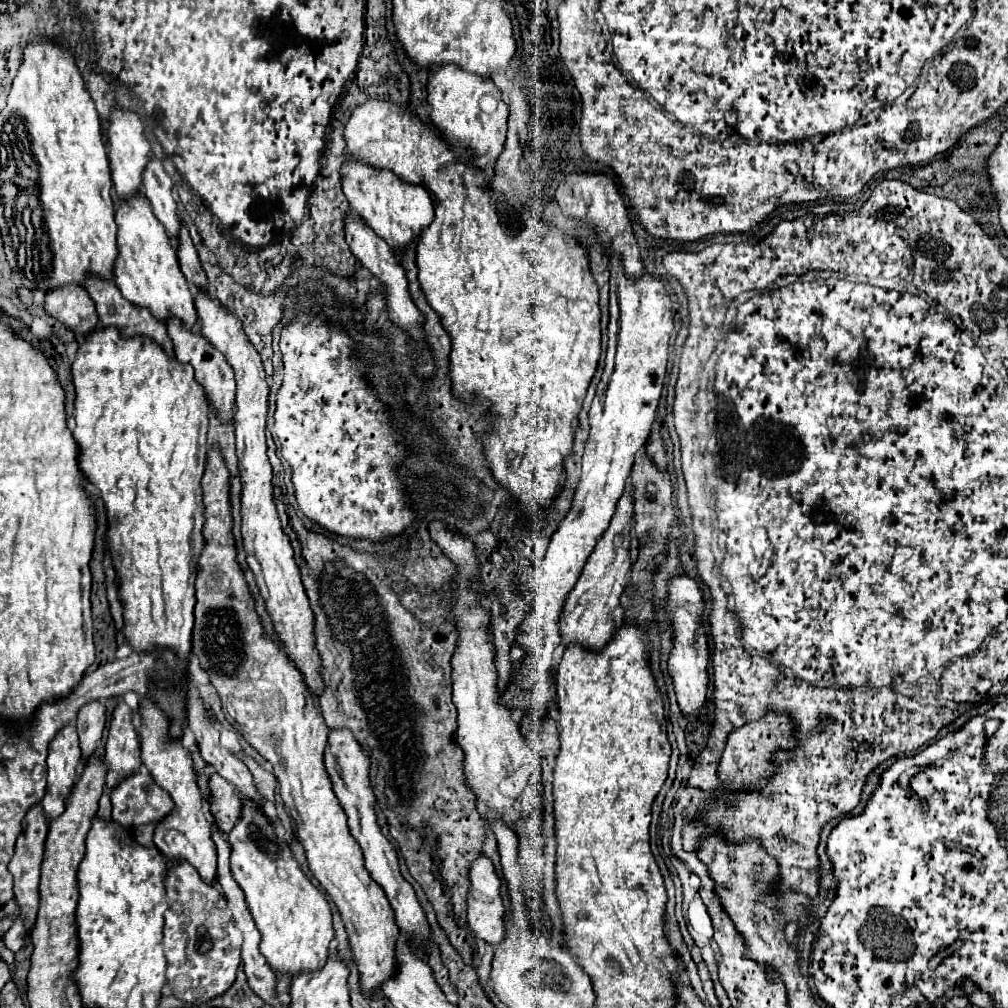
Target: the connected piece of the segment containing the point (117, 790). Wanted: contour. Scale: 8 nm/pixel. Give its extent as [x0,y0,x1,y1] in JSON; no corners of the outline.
[112,771,174,827]

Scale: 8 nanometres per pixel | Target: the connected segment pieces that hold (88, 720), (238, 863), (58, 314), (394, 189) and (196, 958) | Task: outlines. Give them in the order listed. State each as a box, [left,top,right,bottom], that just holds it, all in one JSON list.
[[76,701,106,765],[228,797,334,977],[44,285,98,335],[340,155,434,253],[164,863,242,1003]]

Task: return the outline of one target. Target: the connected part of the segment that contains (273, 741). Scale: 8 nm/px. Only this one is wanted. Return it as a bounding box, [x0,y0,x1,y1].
[192,445,400,995]

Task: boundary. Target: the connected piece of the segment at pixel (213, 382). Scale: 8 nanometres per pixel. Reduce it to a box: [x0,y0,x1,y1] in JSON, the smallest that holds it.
[166,317,236,423]

